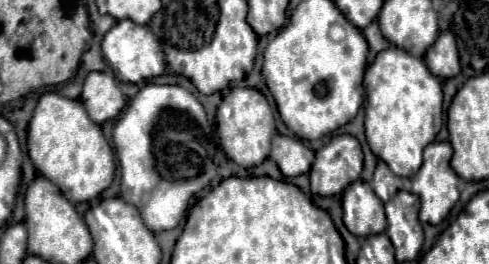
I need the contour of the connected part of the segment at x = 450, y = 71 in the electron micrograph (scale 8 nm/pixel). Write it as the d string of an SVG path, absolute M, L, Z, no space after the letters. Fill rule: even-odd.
M441 32L435 44L425 52L423 60L427 68L443 80L457 76L461 68L459 68L459 54L457 54L453 32Z

